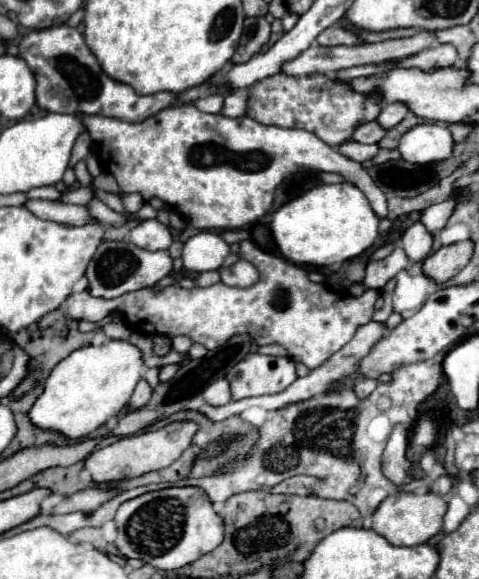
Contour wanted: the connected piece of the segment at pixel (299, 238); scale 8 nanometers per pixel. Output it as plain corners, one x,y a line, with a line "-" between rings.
350,182
322,184
290,200
272,216
272,236
282,256
294,264
332,266
360,256
374,246
380,218
370,208
366,196

